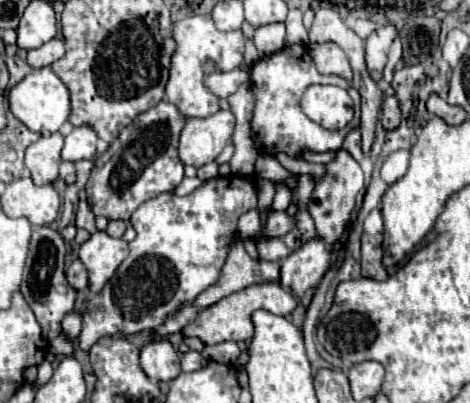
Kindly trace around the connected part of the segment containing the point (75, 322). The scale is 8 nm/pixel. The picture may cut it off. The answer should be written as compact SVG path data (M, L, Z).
M70 312L64 320L62 320L62 332L68 340L72 338L78 338L80 334L80 324L82 324L82 316L76 314L76 312Z

